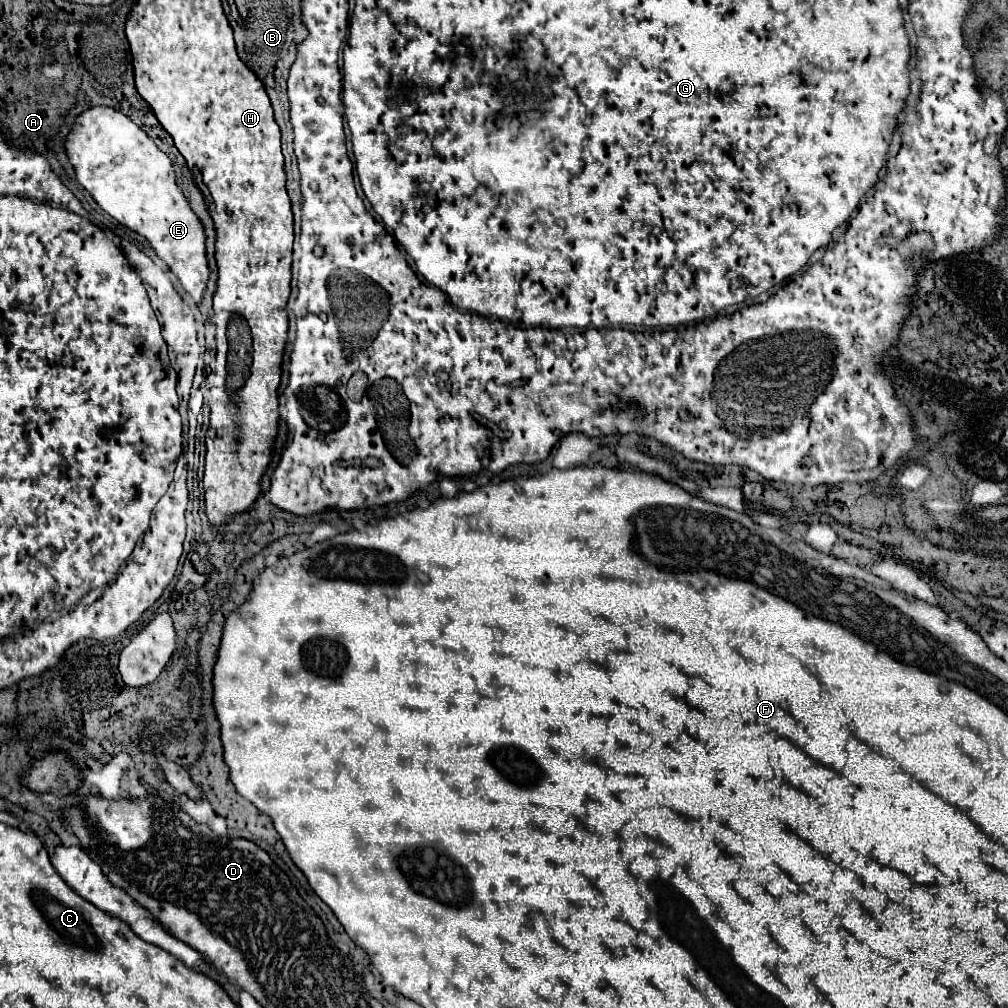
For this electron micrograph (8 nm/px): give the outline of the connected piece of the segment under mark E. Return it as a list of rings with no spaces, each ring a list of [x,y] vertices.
[[[91,107],[77,117],[77,125],[67,137],[67,155],[77,171],[77,181],[93,195],[99,207],[121,225],[143,235],[157,257],[177,275],[193,301],[201,303],[211,273],[205,251],[205,229],[191,205],[187,205],[167,153],[121,111]]]

